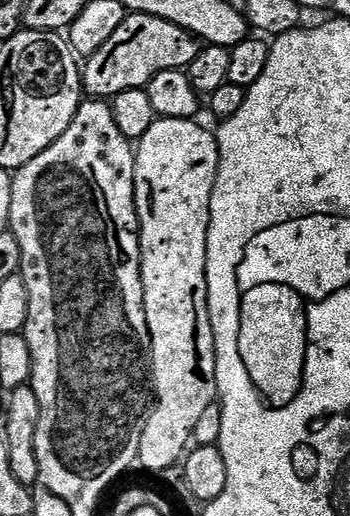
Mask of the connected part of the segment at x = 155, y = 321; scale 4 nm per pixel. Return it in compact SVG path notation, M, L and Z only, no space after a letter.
M158 118L135 149L135 206L139 216L141 279L149 338L149 377L153 382L153 408L143 427L138 464L151 473L180 464L192 444L193 427L197 427L201 414L217 401L215 336L207 310L207 236L211 222L209 203L219 166L219 143L212 130L210 133L197 122Z

